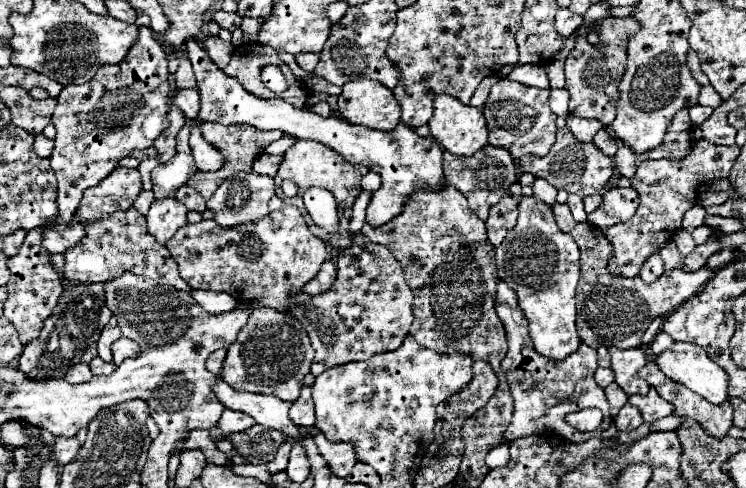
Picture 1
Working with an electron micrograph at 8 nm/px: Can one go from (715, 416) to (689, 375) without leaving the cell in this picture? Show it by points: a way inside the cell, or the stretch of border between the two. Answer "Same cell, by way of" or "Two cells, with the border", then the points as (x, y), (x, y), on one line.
Two cells, with the border (662, 371), (672, 381), (684, 384), (690, 391), (701, 395), (710, 403), (722, 406), (724, 403), (729, 402)

